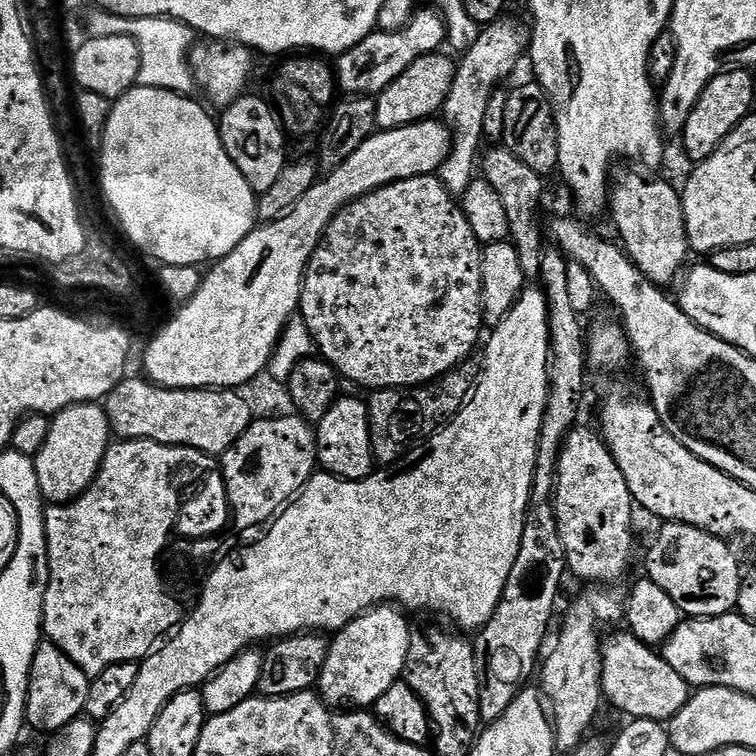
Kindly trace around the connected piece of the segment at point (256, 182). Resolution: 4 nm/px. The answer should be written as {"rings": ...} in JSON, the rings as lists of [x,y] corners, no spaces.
{"rings":[[[252,95],[240,96],[223,109],[218,116],[218,127],[226,154],[230,154],[234,166],[238,166],[242,178],[246,178],[252,191],[259,194],[270,190],[270,186],[278,182],[278,174],[282,174],[290,156],[284,153],[286,133],[273,105],[265,97],[264,101],[262,97]]]}

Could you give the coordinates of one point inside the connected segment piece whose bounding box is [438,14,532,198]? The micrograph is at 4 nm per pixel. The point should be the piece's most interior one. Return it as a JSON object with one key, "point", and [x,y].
{"point":[479,71]}

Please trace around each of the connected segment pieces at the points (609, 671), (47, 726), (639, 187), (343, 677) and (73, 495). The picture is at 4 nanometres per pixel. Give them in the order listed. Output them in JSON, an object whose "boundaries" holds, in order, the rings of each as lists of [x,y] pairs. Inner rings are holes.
{"boundaries":[[[[621,630],[617,636],[607,637],[606,643],[602,648],[604,654],[604,673],[602,674],[602,686],[604,687],[604,700],[614,704],[620,711],[625,712],[625,717],[633,720],[659,720],[667,722],[686,706],[690,695],[690,686],[670,666],[665,662],[663,655],[658,654],[657,649],[651,644],[644,644],[637,636],[632,635],[627,630]]],[[[44,642],[37,648],[28,675],[28,697],[24,707],[27,727],[37,728],[43,734],[62,730],[66,722],[81,719],[86,706],[90,677],[58,646]]],[[[636,170],[640,172],[620,172],[615,173],[614,179],[610,184],[610,216],[612,212],[612,220],[616,223],[616,228],[620,231],[620,237],[618,237],[619,243],[622,245],[625,252],[628,253],[630,259],[638,266],[638,270],[642,270],[642,274],[646,274],[646,278],[650,278],[650,282],[661,286],[669,286],[672,284],[678,277],[681,275],[682,269],[689,263],[688,256],[690,257],[690,249],[688,247],[688,235],[686,234],[686,218],[684,217],[684,198],[683,195],[678,191],[677,185],[676,188],[672,184],[667,184],[664,180],[659,180],[656,177],[656,174],[649,174],[644,170]]],[[[377,605],[372,611],[356,617],[355,626],[349,627],[346,634],[337,635],[331,641],[326,666],[318,681],[318,695],[329,708],[371,709],[390,686],[398,683],[414,635],[403,615],[407,616],[393,605]]],[[[99,403],[72,404],[51,417],[50,435],[46,446],[34,457],[40,494],[49,505],[69,504],[82,495],[94,482],[113,439],[108,415]]]]}

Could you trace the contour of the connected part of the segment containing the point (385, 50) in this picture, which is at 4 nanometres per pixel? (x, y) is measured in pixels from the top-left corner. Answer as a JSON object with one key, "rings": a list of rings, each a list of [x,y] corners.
{"rings":[[[431,6],[421,7],[412,16],[412,21],[397,32],[384,32],[377,30],[371,32],[365,40],[358,42],[348,52],[339,53],[334,64],[334,75],[339,91],[345,97],[349,96],[371,96],[380,95],[402,70],[409,68],[414,61],[431,52],[441,51],[446,44],[446,33],[444,31],[444,18]]]}

